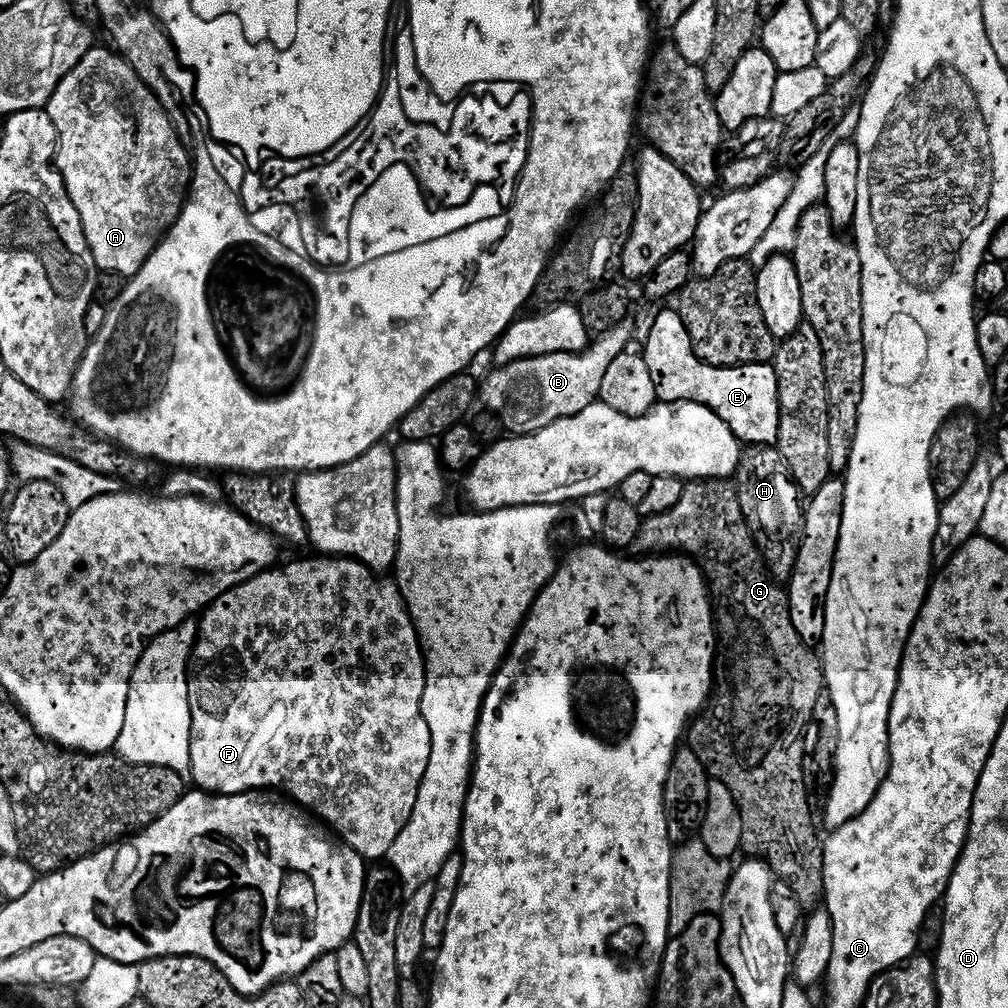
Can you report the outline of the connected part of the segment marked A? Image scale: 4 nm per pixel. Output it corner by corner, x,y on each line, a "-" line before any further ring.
96,46
85,56
84,61
60,83
60,89
54,93
52,101
46,105
46,111
48,117
54,122
56,133
60,135
60,143
56,149
56,166
63,174
64,188
70,194
70,198
82,218
84,233
96,259
96,267
104,274
117,272
118,275
124,276
123,278
137,276
144,263
151,258
158,241
184,211
184,205
190,196
190,185
194,175
194,164
190,159
190,152
184,149
185,141
176,133
176,125
173,124
172,117
168,115
168,109
164,107
164,103
159,97
148,88
148,84
142,80
140,75
128,65
123,56
115,51
107,52
106,49

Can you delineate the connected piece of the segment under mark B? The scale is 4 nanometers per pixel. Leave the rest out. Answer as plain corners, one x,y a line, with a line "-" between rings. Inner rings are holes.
625,322
610,329
600,340
583,352
545,352
528,354
509,364
493,367
493,372
482,380
482,404
494,412
511,435
525,436
538,430
546,430
562,418
582,414
586,406
600,400
602,380
610,362
618,354
629,351
632,340
631,323
-
596,344
596,345
595,345

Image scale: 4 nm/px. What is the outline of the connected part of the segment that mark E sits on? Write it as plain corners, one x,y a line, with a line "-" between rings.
679,311
660,312
648,332
646,359
656,383
656,395
669,404
701,404
710,409
748,446
772,446
780,439
780,387
772,364
746,364
738,368
715,368
697,356
692,339
682,322

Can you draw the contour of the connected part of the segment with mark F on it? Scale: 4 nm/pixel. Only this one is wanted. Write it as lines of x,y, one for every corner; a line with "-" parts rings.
316,558
320,560
300,560
297,564
288,564
285,568
273,566
268,571
239,584
226,594
218,597
209,608
205,608
202,619
198,624
196,646
192,650
192,662
190,665
190,710
192,711
192,741
190,742
190,762
192,779
197,789
207,790
218,796
241,796
244,792
255,793
257,790
279,790
295,800
301,808
315,814
329,829
335,830
357,854
363,856
365,861
380,862
388,855
388,851
398,842
398,834
410,822
410,814
414,814
414,806
418,802
418,794
422,786
422,778
426,774
426,766
430,766
430,750
432,739
430,738
430,726
426,726
426,718
420,712
422,710
422,694
426,686
424,677
424,649
420,647
420,635
416,633
416,627
412,625
412,615
404,604
404,595
400,593
400,585
388,578
381,578
371,568
361,564
359,560
351,558

